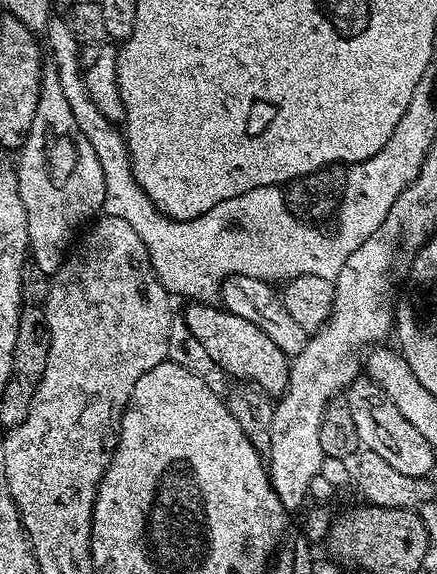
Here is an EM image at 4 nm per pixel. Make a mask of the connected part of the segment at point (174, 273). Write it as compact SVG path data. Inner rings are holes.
M50 16L47 26L48 33L49 45L53 48L54 62L52 61L52 64L59 75L59 83L63 83L63 95L67 95L67 103L71 103L75 123L79 123L79 131L83 131L83 135L87 135L87 143L91 143L91 147L95 147L99 167L103 167L104 216L118 217L131 225L135 235L139 235L143 247L147 249L149 262L155 275L160 279L161 286L174 298L189 297L185 299L193 303L212 302L218 296L222 282L228 277L239 275L259 278L270 283L284 283L291 278L299 278L303 275L316 275L319 278L335 280L351 253L379 229L395 199L421 171L421 165L407 165L407 171L401 173L400 164L392 163L393 165L390 165L388 152L382 151L375 154L369 161L381 167L369 172L369 177L377 177L377 181L381 181L381 185L377 185L379 191L373 189L373 193L357 193L357 185L353 185L353 189L347 191L345 211L341 211L341 221L339 221L341 235L337 233L331 237L321 237L318 227L297 225L293 221L294 215L284 192L271 183L267 187L253 188L243 195L224 200L223 203L216 204L211 211L190 221L170 221L153 206L149 196L139 187L133 174L133 165L129 162L129 146L125 144L122 130L114 122L108 121L99 111L99 107L95 107L95 103L91 103L89 92L85 89L83 65L79 60L79 45L74 41L68 27L65 26L64 16Z

